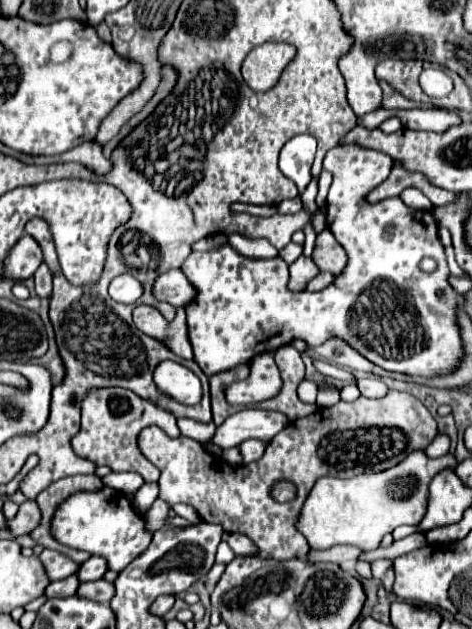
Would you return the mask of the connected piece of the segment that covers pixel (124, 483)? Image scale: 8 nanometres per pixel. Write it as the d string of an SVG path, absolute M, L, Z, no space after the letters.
M111 472L111 474L103 476L101 480L103 480L105 486L111 486L111 488L123 492L123 494L131 494L145 484L145 480L137 472L121 472L121 474Z

